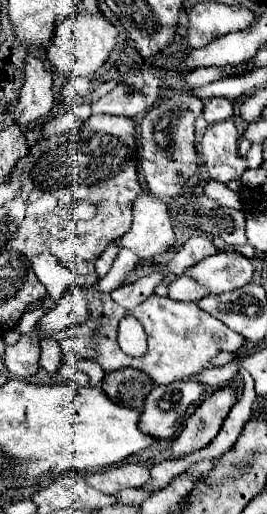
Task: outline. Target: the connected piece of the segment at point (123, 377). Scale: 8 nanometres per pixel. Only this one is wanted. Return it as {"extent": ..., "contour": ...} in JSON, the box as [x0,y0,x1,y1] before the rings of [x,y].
{"extent":[101,367,155,411],"contour":[[[131,367],[107,373],[101,383],[103,393],[113,403],[129,407],[129,409],[137,409],[137,411],[143,409],[143,403],[153,387],[155,385],[151,383],[151,379],[147,379],[143,371],[137,371]]]}

